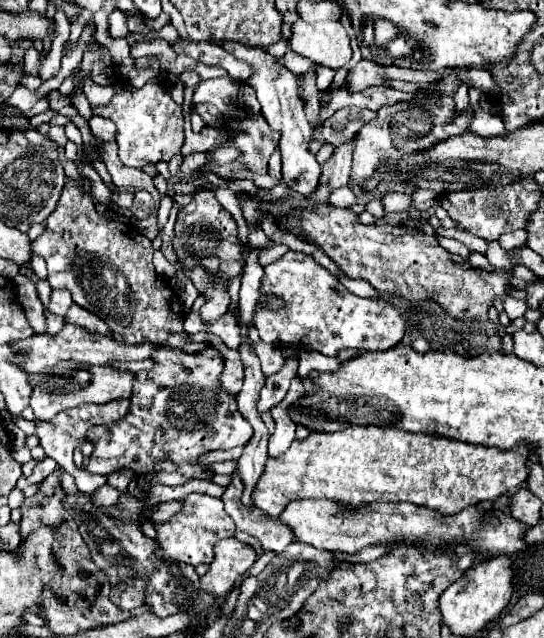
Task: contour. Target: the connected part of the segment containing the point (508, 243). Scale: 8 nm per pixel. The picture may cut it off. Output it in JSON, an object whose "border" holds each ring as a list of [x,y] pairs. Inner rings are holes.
{"border":[[[511,231],[511,233],[499,237],[499,245],[507,251],[515,249],[515,247],[523,247],[525,241],[527,241],[527,231]]]}

